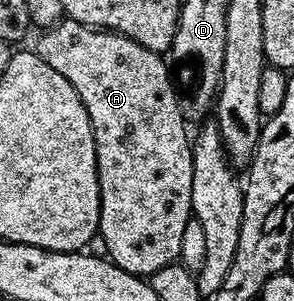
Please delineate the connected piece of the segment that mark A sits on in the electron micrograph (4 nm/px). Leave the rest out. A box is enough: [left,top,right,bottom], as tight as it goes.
[35,17,193,277]

